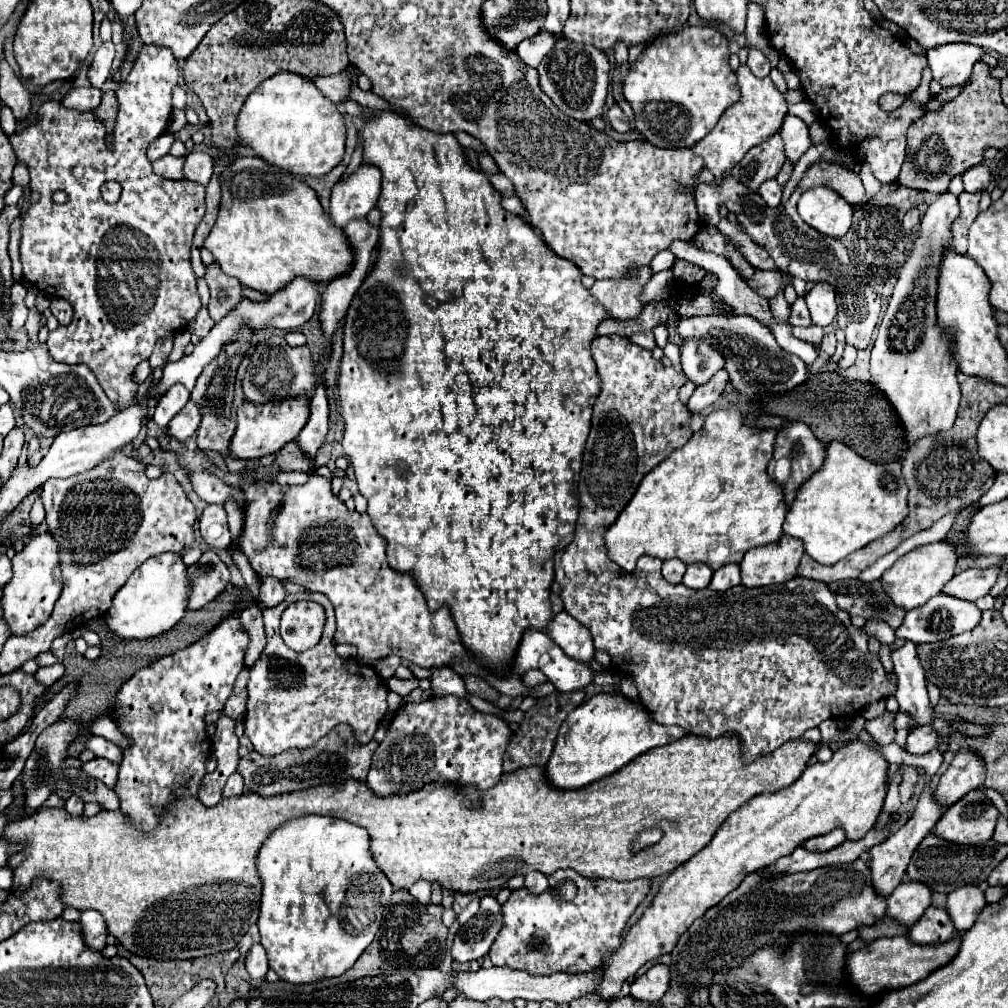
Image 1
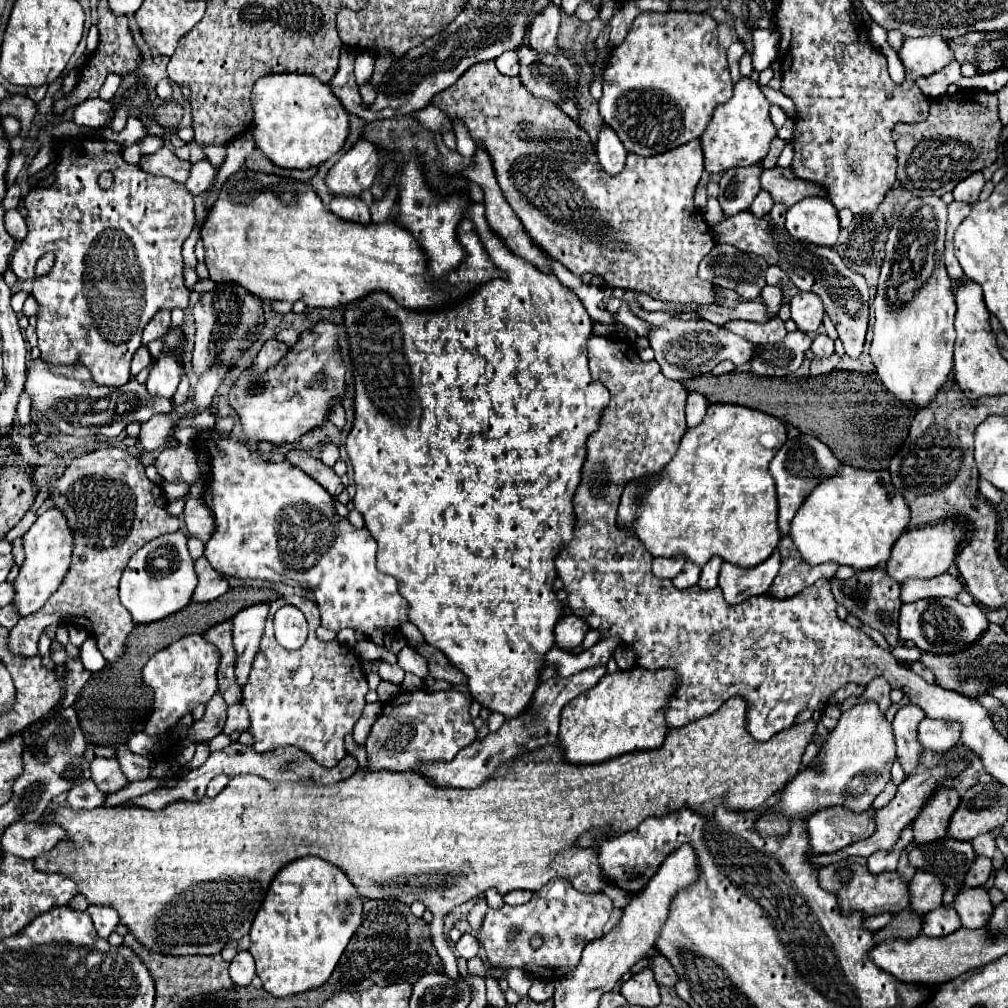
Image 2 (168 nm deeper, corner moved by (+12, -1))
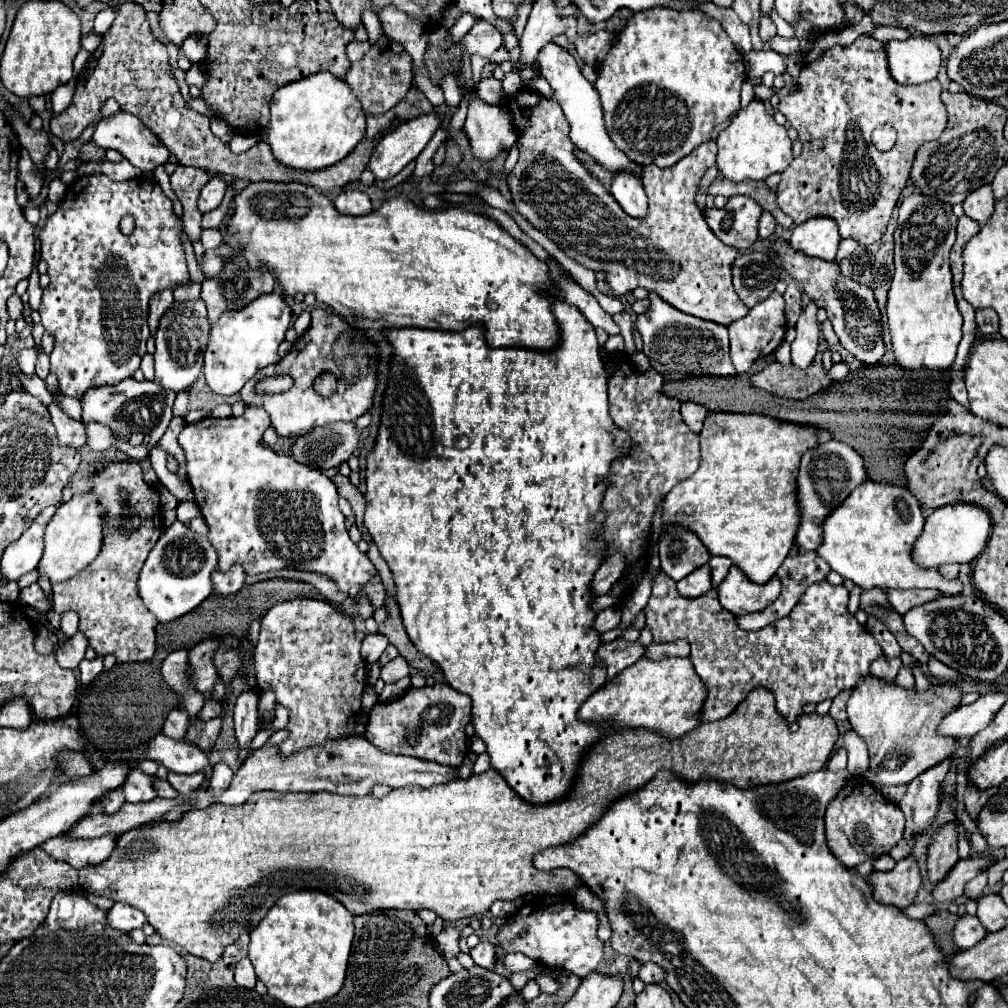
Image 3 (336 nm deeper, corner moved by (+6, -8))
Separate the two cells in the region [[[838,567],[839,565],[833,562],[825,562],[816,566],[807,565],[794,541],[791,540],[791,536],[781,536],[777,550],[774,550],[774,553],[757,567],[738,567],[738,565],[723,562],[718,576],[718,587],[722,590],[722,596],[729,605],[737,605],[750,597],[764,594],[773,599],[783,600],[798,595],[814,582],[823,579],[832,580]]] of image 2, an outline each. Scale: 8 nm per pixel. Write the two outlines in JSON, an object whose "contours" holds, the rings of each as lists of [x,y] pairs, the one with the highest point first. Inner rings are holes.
{"contours":[[[[781,536],[777,553],[780,554],[781,567],[767,592],[773,599],[789,599],[801,593],[804,588],[809,588],[814,582],[823,579],[832,580],[839,567],[833,562],[816,566],[807,565],[791,536]]],[[[777,550],[757,567],[738,567],[723,562],[719,571],[718,587],[727,604],[737,605],[750,597],[767,594],[780,567],[781,558]]]]}

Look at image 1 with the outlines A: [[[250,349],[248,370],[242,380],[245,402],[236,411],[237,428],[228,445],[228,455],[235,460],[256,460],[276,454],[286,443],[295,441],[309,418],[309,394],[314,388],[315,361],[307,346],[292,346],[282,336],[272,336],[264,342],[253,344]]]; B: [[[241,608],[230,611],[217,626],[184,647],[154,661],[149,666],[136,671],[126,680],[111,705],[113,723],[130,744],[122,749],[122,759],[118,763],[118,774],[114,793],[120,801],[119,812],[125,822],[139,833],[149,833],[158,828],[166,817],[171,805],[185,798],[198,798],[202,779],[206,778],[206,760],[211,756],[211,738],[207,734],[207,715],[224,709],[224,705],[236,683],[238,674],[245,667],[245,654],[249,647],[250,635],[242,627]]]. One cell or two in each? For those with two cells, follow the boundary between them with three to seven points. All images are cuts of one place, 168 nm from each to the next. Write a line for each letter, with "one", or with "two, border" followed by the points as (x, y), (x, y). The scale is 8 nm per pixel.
A: two, border (308, 394), (268, 401), (263, 404), (256, 404), (249, 400), (245, 401)
B: one

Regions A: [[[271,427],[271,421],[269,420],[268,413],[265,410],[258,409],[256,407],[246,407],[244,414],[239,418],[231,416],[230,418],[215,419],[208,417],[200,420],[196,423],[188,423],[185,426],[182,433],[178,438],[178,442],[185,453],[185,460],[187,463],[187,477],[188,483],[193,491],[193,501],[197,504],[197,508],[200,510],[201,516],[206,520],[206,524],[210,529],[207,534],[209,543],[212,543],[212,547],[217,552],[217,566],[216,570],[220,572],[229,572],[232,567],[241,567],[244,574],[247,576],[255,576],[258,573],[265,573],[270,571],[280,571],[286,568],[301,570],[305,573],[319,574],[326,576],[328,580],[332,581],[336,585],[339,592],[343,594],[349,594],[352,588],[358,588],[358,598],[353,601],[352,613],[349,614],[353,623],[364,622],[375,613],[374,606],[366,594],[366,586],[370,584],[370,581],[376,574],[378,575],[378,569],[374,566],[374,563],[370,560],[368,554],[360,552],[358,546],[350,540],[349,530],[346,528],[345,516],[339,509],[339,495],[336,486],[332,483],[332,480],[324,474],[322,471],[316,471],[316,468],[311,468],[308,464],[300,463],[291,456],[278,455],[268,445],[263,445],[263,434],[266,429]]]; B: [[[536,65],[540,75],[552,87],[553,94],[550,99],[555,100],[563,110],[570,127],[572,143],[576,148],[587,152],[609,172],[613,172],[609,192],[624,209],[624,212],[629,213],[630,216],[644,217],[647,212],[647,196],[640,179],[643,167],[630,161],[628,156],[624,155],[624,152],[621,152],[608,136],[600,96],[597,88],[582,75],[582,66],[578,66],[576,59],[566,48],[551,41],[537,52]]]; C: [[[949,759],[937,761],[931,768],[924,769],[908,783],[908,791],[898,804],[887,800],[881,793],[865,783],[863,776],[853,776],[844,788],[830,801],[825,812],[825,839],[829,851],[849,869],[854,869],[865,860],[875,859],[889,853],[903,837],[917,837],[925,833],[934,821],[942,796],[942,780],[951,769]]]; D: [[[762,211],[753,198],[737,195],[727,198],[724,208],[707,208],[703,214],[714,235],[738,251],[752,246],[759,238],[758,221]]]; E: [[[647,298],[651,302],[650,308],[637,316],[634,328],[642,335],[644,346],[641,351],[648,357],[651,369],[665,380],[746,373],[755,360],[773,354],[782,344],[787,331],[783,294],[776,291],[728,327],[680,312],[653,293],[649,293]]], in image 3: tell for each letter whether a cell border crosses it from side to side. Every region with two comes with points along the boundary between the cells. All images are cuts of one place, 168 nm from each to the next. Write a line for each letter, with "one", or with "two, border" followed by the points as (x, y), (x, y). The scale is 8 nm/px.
A: one
B: two, border (613, 173), (618, 168), (628, 168), (639, 176)
C: two, border (897, 804), (903, 813), (903, 834), (905, 836)
D: one
E: two, border (727, 327), (729, 360), (737, 373)

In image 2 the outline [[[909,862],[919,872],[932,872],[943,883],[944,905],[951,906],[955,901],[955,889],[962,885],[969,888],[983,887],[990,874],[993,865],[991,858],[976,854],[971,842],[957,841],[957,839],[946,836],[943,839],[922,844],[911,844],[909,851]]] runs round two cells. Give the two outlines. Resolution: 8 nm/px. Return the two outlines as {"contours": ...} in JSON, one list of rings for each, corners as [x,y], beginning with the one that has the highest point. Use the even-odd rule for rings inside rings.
{"contours":[[[[943,839],[922,844],[911,844],[909,862],[919,872],[932,872],[943,883],[944,905],[955,901],[955,889],[965,884],[966,872],[976,858],[971,842]]],[[[976,854],[969,872],[966,872],[964,885],[969,888],[983,887],[990,874],[992,874],[992,866],[991,858]]]]}

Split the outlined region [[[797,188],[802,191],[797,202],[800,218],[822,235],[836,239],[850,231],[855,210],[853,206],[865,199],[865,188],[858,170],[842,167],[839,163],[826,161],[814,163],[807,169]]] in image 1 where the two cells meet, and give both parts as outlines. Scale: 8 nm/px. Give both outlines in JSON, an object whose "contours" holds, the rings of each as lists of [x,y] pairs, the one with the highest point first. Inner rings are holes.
{"contours":[[[[819,161],[811,165],[797,188],[806,191],[815,187],[832,188],[851,206],[865,199],[865,188],[858,170],[842,167],[839,163]]],[[[829,187],[802,191],[797,202],[798,214],[806,224],[822,235],[836,239],[850,231],[854,210],[838,192]]]]}

